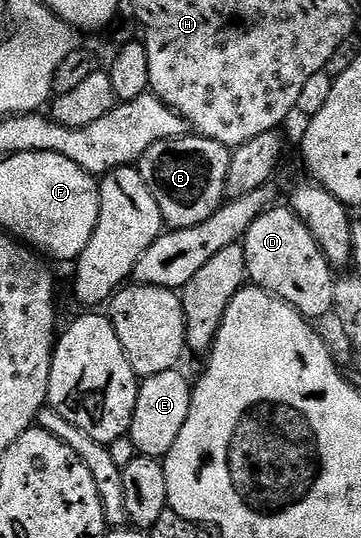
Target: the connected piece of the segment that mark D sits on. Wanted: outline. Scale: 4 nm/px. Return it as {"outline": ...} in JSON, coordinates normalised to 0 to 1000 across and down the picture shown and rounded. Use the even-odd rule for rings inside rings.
{"outline":[[[806,387],[731,388],[690,422],[668,454],[679,467],[684,513],[704,535],[753,545],[853,593],[895,589],[903,582],[909,587],[925,576],[931,502],[900,481],[856,422],[834,414]]]}

